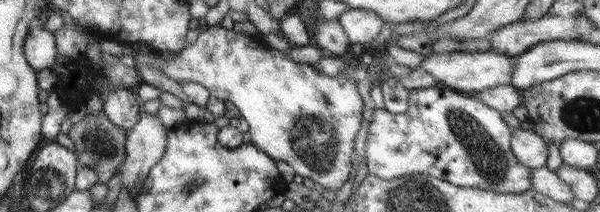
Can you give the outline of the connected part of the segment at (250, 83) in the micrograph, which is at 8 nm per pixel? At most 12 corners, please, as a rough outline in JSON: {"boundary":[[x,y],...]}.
{"boundary":[[201,29],[150,66],[232,102],[251,144],[317,190],[352,172],[356,70],[326,76]]}

